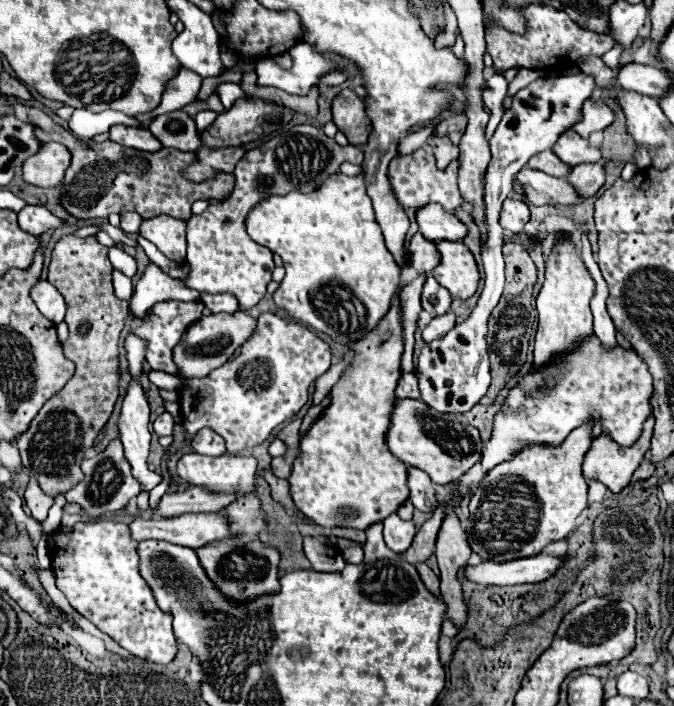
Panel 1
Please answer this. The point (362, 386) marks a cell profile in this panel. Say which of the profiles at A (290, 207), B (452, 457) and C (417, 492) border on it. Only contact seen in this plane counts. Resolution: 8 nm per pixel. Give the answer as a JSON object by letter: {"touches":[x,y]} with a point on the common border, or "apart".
{"A":{"touches":[380,319]},"B":{"touches":[387,434]},"C":{"touches":[407,483]}}

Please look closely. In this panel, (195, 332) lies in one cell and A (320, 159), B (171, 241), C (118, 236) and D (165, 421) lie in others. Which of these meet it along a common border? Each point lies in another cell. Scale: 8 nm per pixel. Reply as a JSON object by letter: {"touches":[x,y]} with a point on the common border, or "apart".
{"A":{"touches":[245,309]},"B":"apart","C":"apart","D":"apart"}

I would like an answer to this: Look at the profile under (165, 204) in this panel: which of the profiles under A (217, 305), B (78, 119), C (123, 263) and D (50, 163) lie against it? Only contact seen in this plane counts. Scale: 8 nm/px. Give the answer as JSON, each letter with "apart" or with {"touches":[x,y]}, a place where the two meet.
{"A":"apart","B":{"touches":[76,135]},"C":"apart","D":{"touches":[69,153]}}

